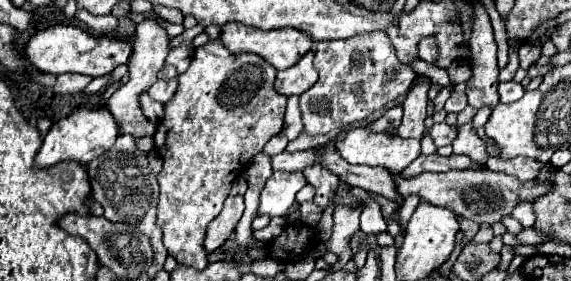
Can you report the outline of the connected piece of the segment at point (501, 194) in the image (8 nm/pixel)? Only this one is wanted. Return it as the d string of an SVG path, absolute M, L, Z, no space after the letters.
M489 169L425 173L425 175L415 175L413 179L393 175L393 181L397 183L397 193L401 195L401 199L407 199L409 195L417 195L421 201L427 201L427 203L433 203L433 205L445 205L453 213L457 213L465 219L471 219L479 225L501 221L505 215L511 213L511 209L517 201L533 201L535 197L549 191L549 187L545 183L537 183L537 181L521 183L513 175L495 173L495 171L489 171Z

